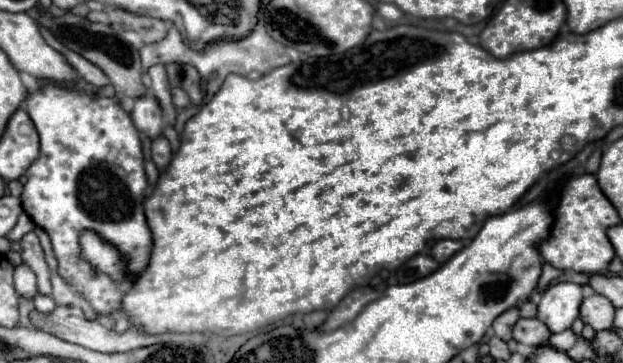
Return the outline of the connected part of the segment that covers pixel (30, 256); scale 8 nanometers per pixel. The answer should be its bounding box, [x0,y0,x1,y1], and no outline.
[21,232,51,294]

